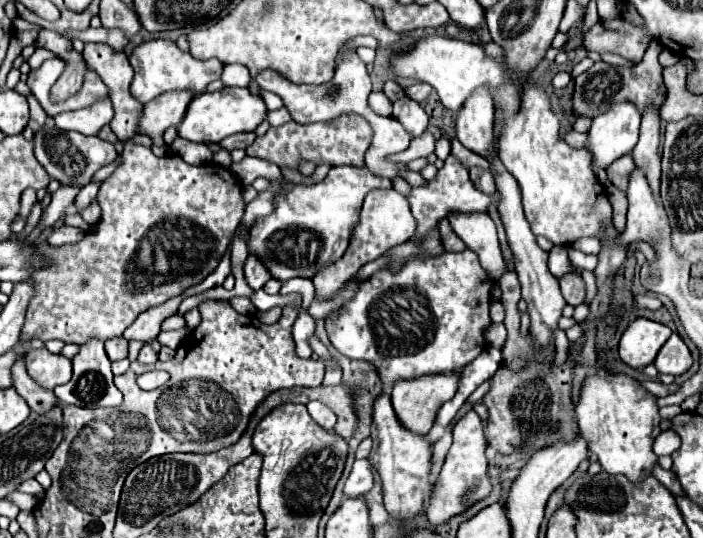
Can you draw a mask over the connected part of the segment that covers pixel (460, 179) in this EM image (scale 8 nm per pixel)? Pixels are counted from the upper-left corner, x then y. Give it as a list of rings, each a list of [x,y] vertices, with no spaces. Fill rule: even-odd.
[[[450,154],[444,168],[438,170],[436,178],[430,180],[428,186],[414,188],[410,192],[408,204],[414,218],[418,218],[418,234],[422,236],[436,228],[438,220],[446,218],[450,212],[490,212],[490,206],[496,204],[496,198],[490,198],[484,192],[480,192],[468,178],[468,168],[456,156]]]

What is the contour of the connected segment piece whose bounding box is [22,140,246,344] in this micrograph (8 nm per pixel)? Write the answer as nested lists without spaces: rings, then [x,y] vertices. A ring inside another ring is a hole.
[[[128,140],[124,144],[124,150],[122,150],[120,158],[122,158],[122,162],[118,164],[118,168],[112,172],[110,178],[106,178],[102,182],[102,186],[98,190],[98,206],[102,208],[100,222],[78,244],[68,244],[68,246],[42,244],[38,248],[40,254],[44,254],[44,258],[52,258],[52,266],[46,266],[44,270],[36,270],[36,274],[30,276],[30,282],[34,282],[34,286],[36,286],[36,294],[30,300],[30,306],[28,306],[28,312],[26,312],[26,322],[24,322],[24,328],[22,328],[22,342],[30,342],[32,338],[38,338],[42,342],[58,338],[58,340],[64,340],[66,344],[80,344],[80,342],[86,342],[88,338],[108,340],[108,338],[114,338],[114,336],[122,336],[122,332],[138,318],[140,312],[148,310],[152,306],[158,306],[172,296],[182,294],[192,284],[200,284],[208,274],[212,274],[216,270],[222,254],[230,246],[230,242],[234,238],[234,230],[242,220],[246,204],[242,200],[242,186],[238,184],[238,180],[234,178],[234,174],[228,168],[224,168],[220,164],[214,164],[214,162],[204,164],[204,166],[190,166],[174,154],[158,158],[158,156],[152,154],[150,148],[144,148],[140,144],[132,144]]]

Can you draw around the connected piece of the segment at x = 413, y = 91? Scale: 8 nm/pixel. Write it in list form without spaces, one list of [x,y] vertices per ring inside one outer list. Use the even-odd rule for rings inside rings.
[[[417,82],[405,89],[406,95],[412,100],[420,103],[430,95],[432,87],[429,84]]]

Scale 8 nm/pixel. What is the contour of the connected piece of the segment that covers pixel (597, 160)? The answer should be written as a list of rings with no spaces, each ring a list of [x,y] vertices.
[[[616,104],[596,116],[588,130],[586,150],[596,168],[608,168],[616,158],[630,154],[638,142],[640,112],[632,104]]]

